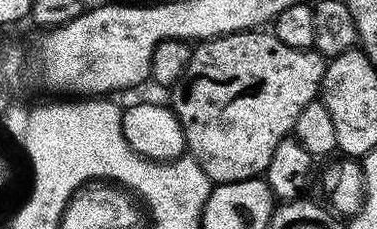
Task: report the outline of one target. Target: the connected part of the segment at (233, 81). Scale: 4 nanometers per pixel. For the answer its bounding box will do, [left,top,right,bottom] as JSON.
[170,31,325,185]

